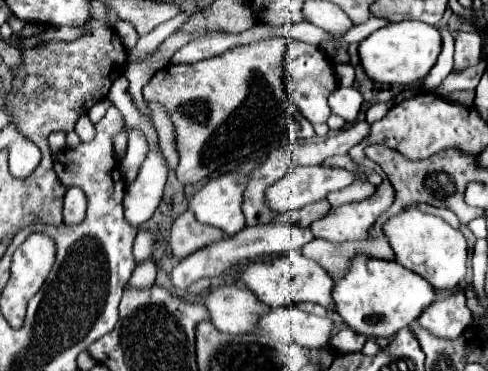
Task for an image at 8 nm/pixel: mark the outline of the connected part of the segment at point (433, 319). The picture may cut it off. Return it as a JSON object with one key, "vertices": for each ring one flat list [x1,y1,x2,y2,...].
{"vertices":[[452,293,450,297,440,297,418,323,428,329,432,335,442,339,456,339,462,335,472,321,472,313,466,304,466,297,462,293]]}

